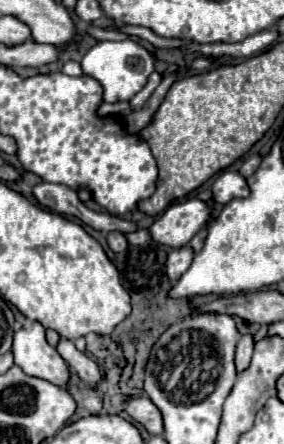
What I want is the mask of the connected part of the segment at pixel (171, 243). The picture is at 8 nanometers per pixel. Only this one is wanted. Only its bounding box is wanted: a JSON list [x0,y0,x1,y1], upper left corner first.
[150,199,210,247]

